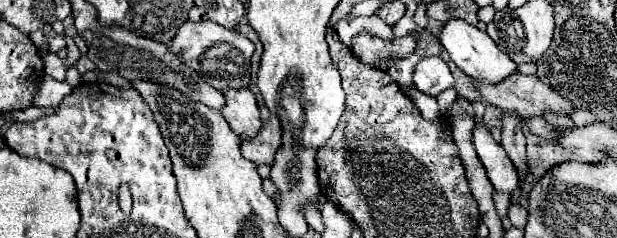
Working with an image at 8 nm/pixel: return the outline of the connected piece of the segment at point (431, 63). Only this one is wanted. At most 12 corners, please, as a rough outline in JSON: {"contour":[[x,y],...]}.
{"contour":[[440,56],[422,58],[414,84],[428,96],[454,86],[454,76]]}

